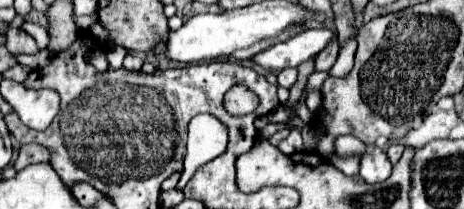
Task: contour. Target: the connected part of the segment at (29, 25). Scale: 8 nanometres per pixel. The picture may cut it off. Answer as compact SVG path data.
M22 22L22 30L26 30L36 40L40 52L42 50L48 50L48 32L42 26L38 26L34 22Z

